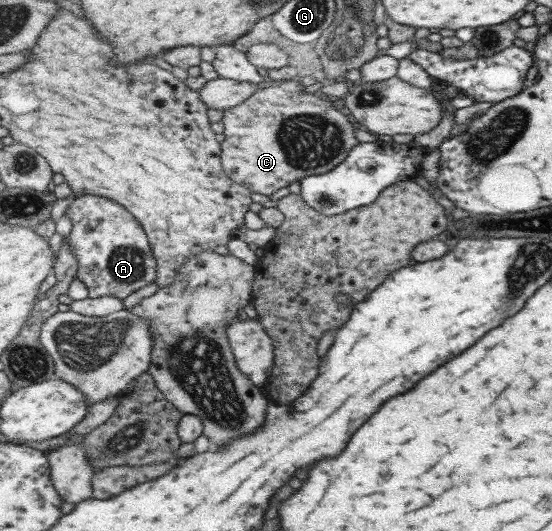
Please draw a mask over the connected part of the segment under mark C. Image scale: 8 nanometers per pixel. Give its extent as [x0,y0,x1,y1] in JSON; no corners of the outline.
[221,79,359,196]

